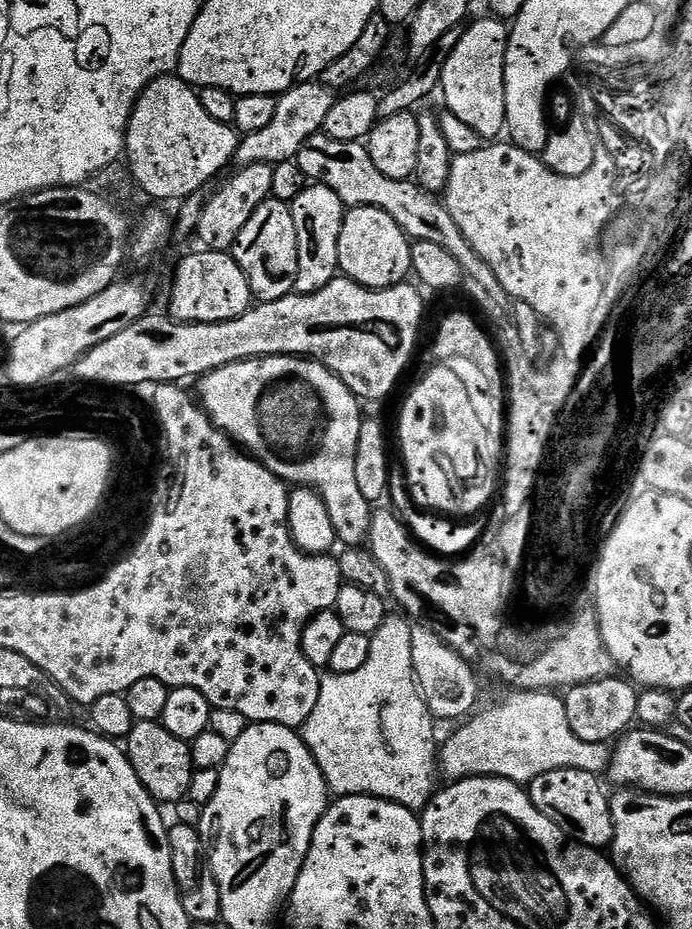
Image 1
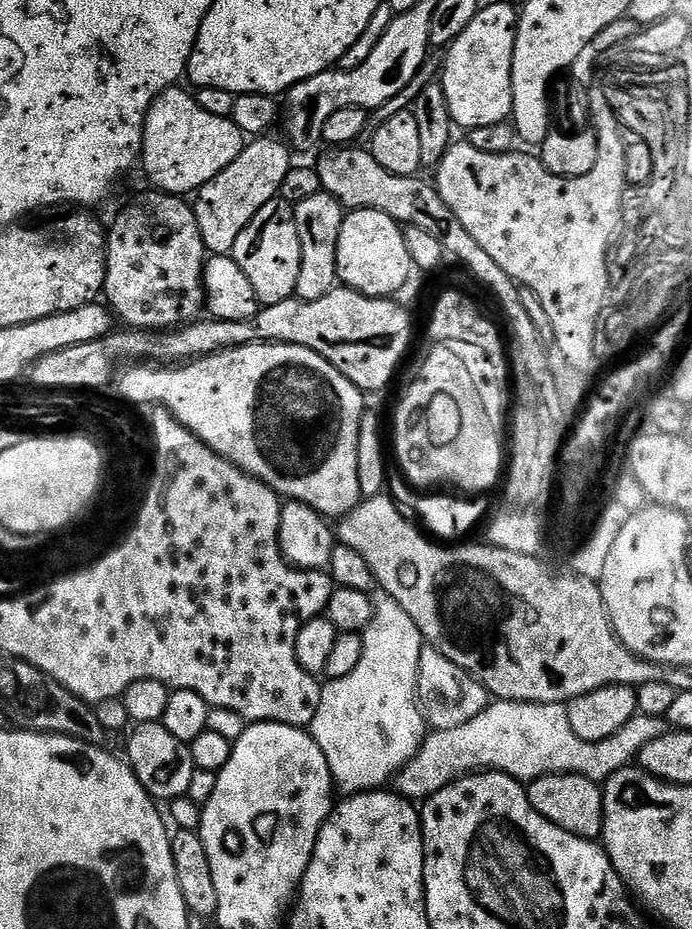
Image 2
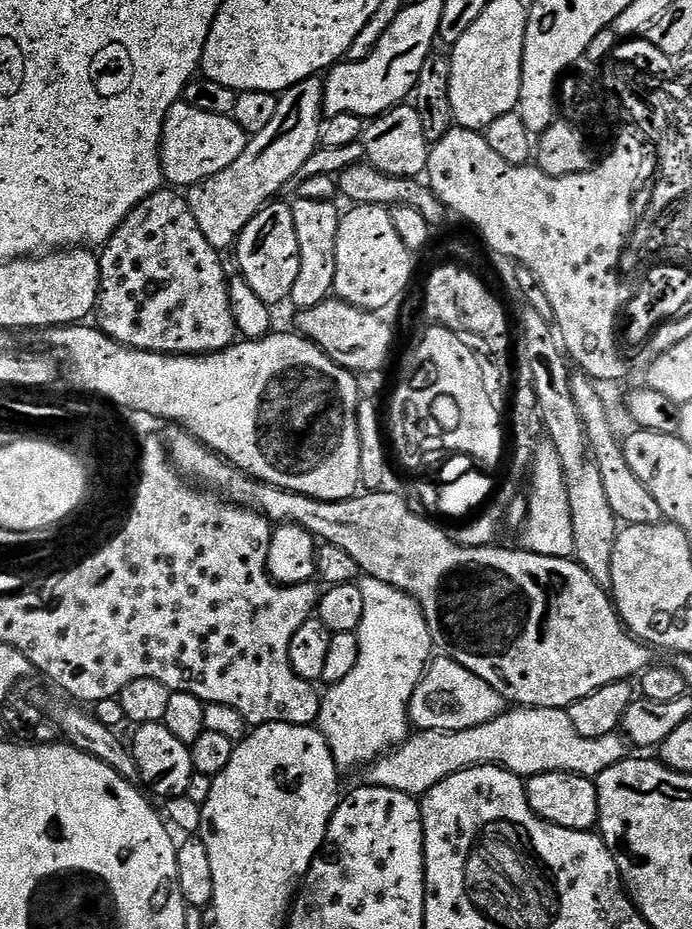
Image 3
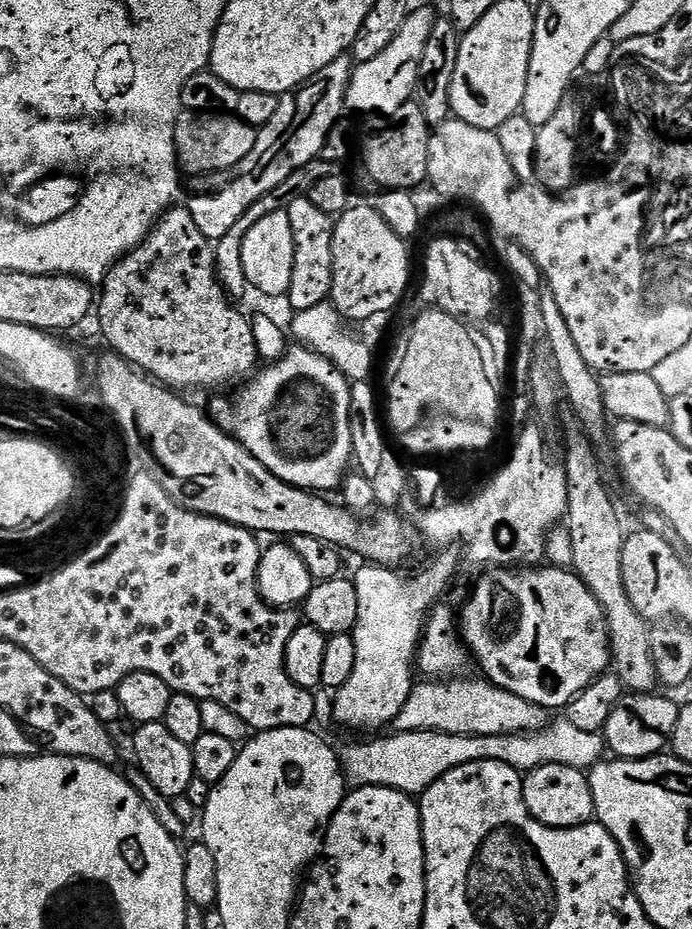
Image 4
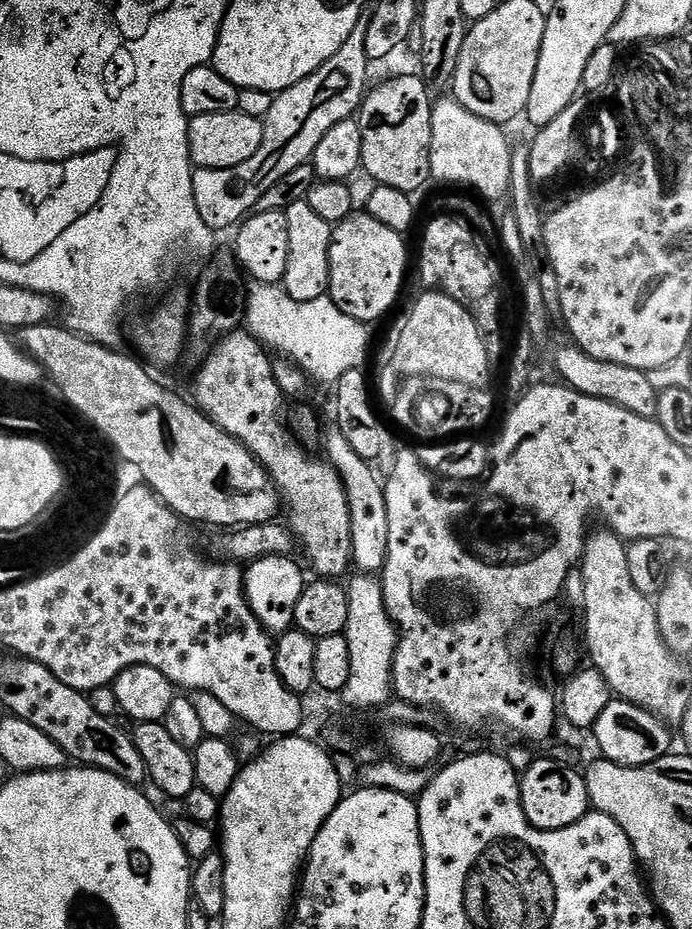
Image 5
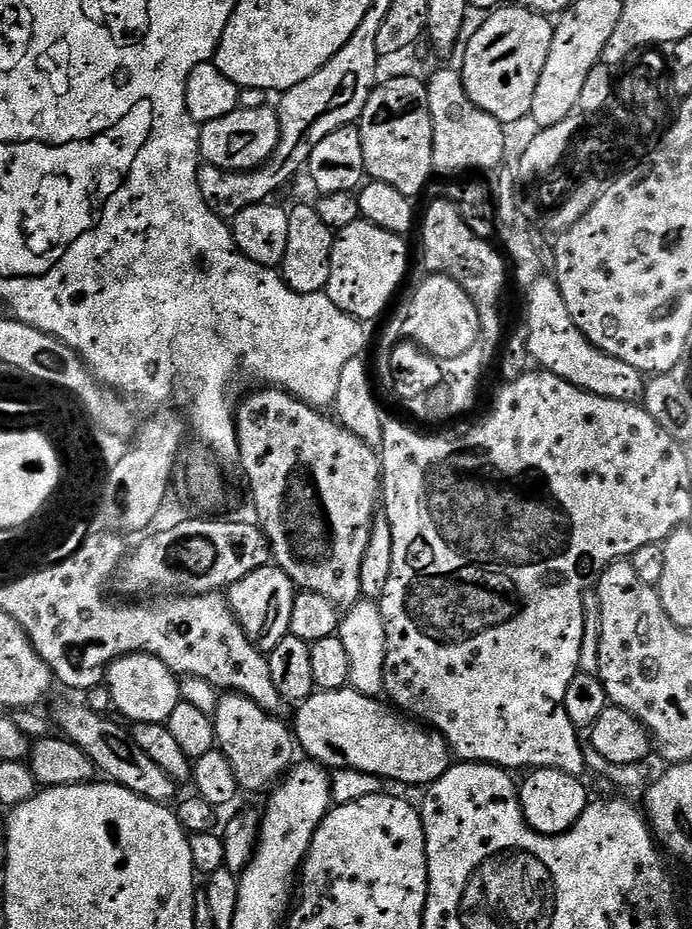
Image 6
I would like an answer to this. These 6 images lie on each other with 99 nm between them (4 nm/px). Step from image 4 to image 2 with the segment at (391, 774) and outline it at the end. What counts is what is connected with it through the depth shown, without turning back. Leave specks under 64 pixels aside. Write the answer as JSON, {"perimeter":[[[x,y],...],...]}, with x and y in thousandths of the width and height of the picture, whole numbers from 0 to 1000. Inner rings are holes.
{"perimeter":[[[717,753],[707,757],[689,772],[655,785],[629,785],[620,787],[613,794],[613,802],[592,816],[590,823],[574,831],[569,836],[569,848],[584,860],[611,863],[633,855],[658,840],[669,840],[672,835],[689,829],[730,831],[753,842],[767,842],[785,835],[825,833],[845,835],[863,842],[877,842],[893,829],[909,826],[923,815],[928,803],[934,799],[945,799],[945,794],[957,794],[968,786],[968,780],[958,771],[928,771],[921,769],[893,786],[893,790],[882,790],[870,799],[841,799],[829,786],[824,786],[821,763],[815,758],[762,758],[753,753]]]}

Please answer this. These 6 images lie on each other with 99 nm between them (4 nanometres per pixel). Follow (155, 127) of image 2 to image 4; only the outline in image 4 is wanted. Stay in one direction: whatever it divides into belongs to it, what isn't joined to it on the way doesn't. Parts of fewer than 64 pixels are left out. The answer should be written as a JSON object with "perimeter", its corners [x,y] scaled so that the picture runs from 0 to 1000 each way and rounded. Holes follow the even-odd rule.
{"perimeter":[[[262,119],[254,128],[254,171],[273,191],[282,192],[303,185],[319,185],[332,179],[344,179],[361,161],[367,161],[371,139],[335,123],[311,121]]]}

